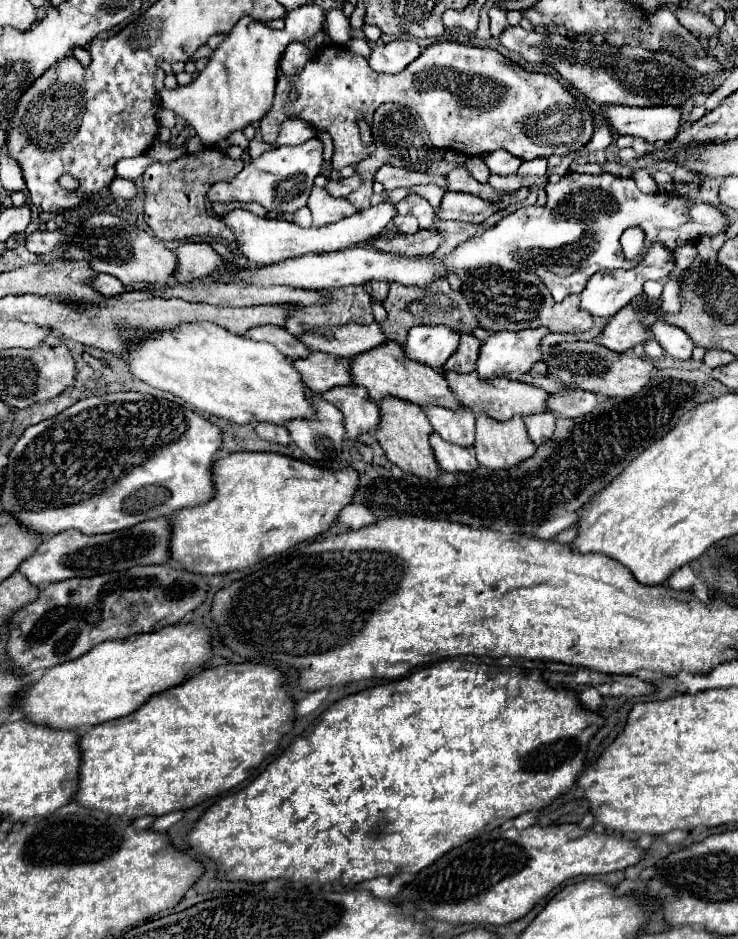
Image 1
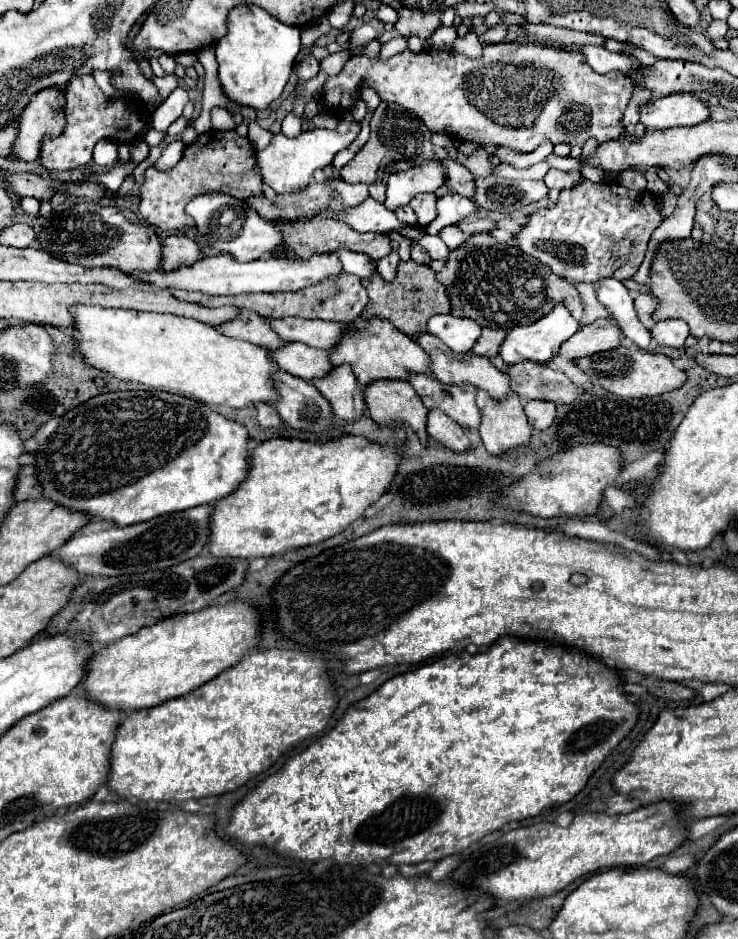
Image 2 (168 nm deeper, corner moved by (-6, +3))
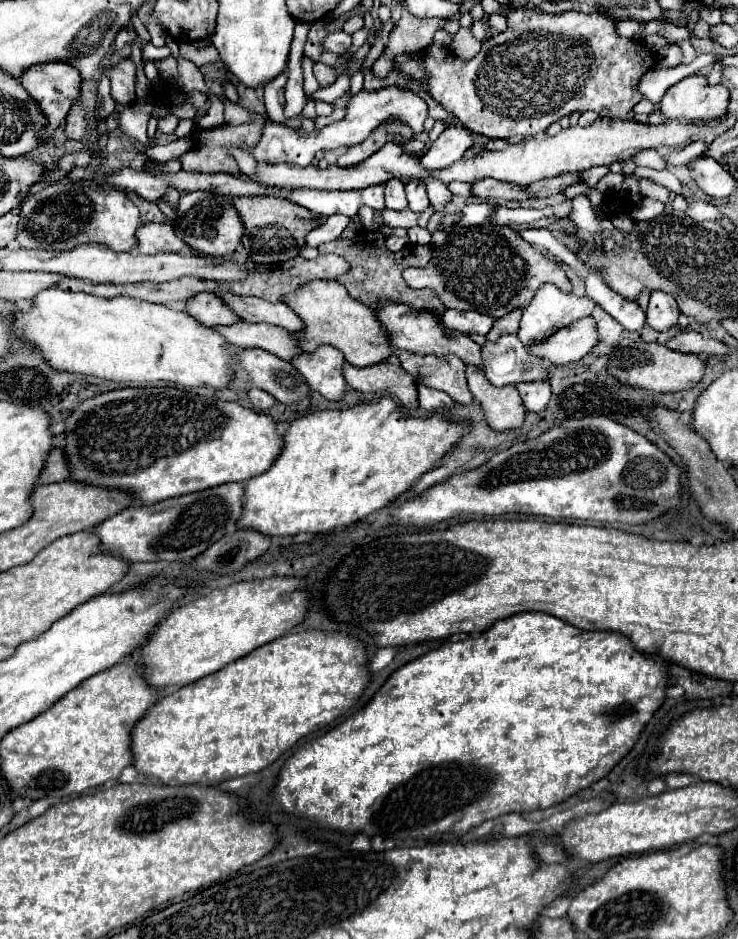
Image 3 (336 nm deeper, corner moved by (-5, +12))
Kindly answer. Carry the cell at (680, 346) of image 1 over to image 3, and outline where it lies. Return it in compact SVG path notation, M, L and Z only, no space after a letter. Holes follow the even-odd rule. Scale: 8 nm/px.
M653 292L647 306L647 324L657 332L667 332L679 324L679 306L671 294Z

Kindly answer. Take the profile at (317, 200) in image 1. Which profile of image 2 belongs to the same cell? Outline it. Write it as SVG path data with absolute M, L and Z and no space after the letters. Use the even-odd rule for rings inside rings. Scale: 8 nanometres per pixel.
M370 197L362 205L352 207L350 211L344 211L338 219L348 223L358 233L372 231L372 233L388 235L388 233L402 227L398 217L390 209L386 209L382 203L378 203Z

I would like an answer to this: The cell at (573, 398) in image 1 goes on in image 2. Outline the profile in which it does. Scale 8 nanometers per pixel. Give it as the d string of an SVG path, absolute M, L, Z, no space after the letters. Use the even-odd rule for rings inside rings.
M522 361L518 365L508 365L506 375L510 377L510 387L522 399L542 399L542 401L562 401L570 403L578 397L576 385L560 371L534 361Z

